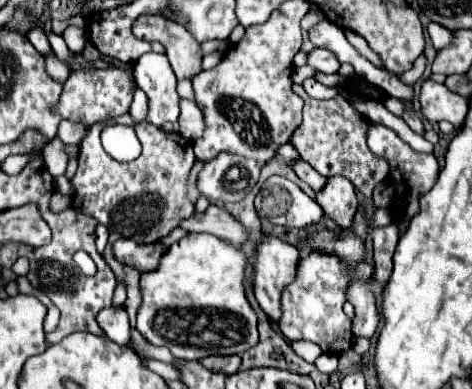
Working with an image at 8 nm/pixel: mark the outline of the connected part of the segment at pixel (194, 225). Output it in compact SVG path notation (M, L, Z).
M210 205L206 213L202 215L196 213L194 217L184 219L180 227L184 227L186 231L194 231L194 233L216 235L224 241L230 241L236 247L240 247L248 237L244 225L240 225L240 221L236 221L224 207L218 207L218 205Z

